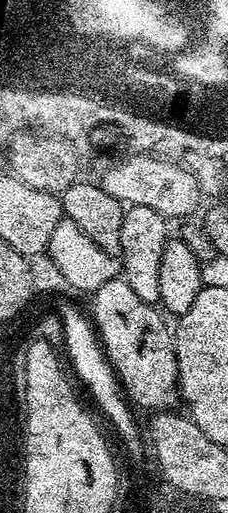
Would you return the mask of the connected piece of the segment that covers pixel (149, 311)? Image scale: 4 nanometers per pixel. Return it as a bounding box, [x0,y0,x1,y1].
[90,277,180,413]

